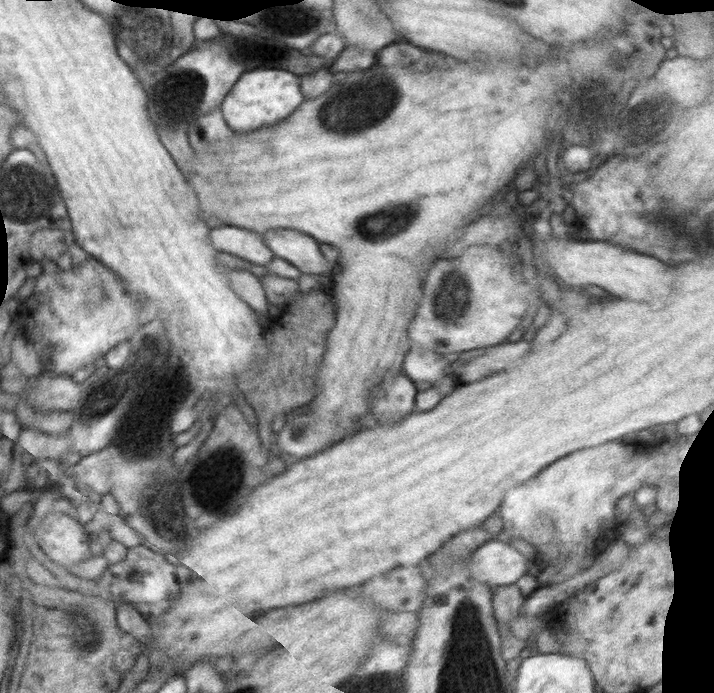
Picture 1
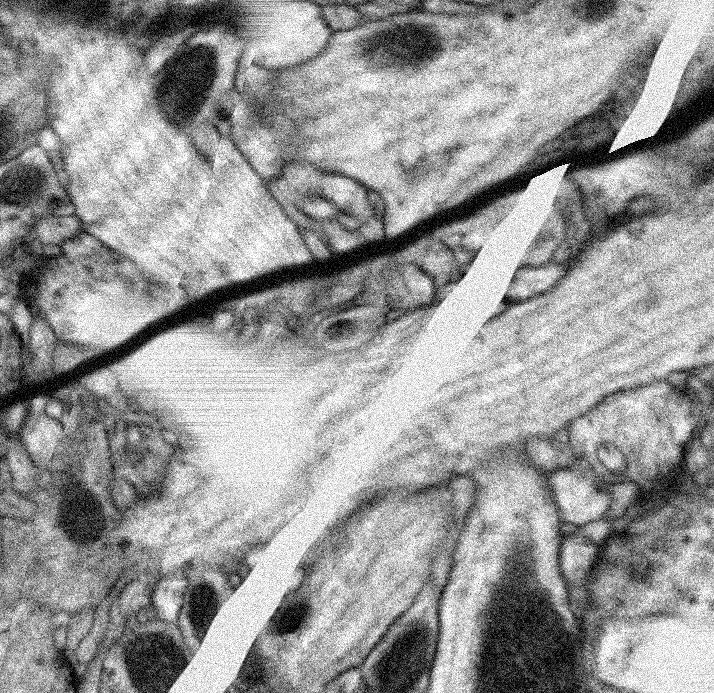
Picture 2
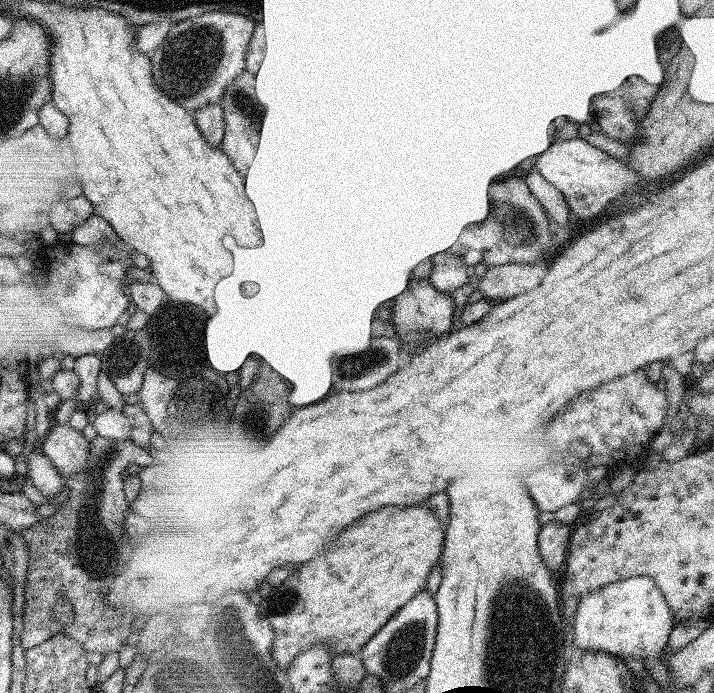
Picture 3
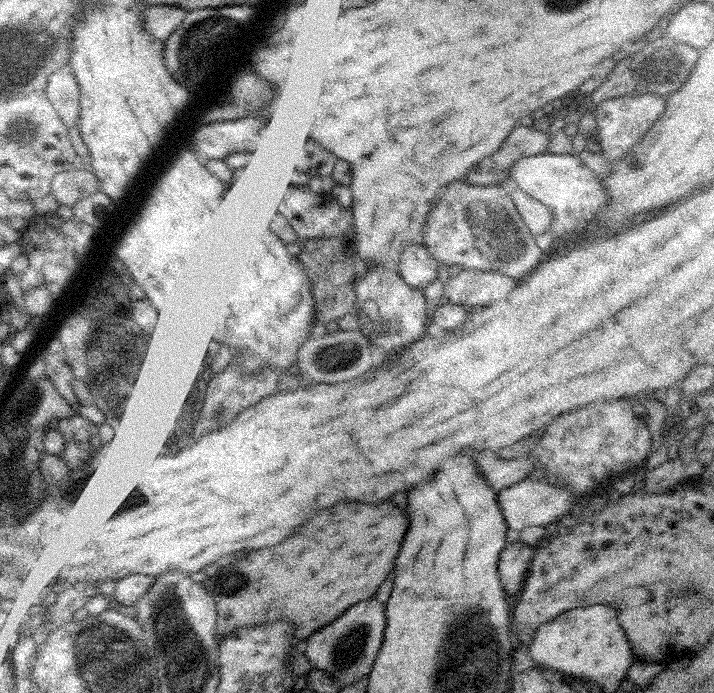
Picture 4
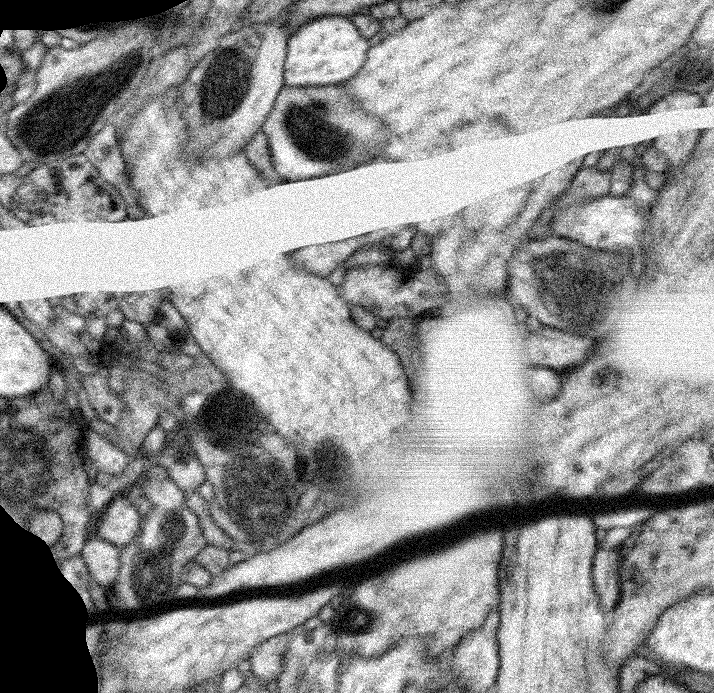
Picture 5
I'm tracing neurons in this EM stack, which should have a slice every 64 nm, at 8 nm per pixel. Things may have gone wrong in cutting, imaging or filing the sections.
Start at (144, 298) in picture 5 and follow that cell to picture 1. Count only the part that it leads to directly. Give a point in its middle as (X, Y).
(48, 245)

